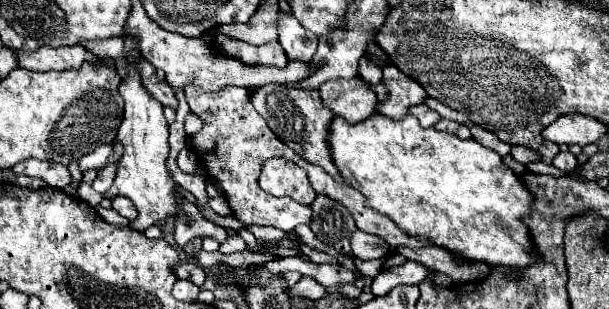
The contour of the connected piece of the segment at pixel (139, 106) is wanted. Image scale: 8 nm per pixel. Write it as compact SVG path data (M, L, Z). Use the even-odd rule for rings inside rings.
M126 36L126 50L128 50L128 76L126 80L122 80L122 86L120 86L126 106L124 106L124 120L116 134L116 140L124 146L124 154L118 162L116 180L106 194L98 194L84 182L77 188L77 193L81 200L92 207L100 204L104 198L112 199L114 196L130 198L138 210L138 218L130 226L142 232L148 226L158 224L160 220L180 214L180 204L184 200L184 194L180 192L178 184L174 182L166 166L170 144L168 144L168 122L162 114L162 104L154 100L150 92L140 84L140 74L132 62L134 58L140 56L140 50L138 50L138 42L134 42L134 38L130 36Z

